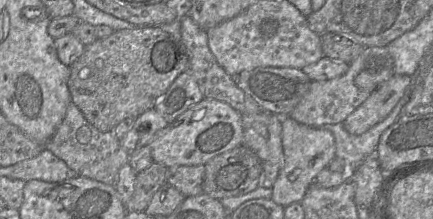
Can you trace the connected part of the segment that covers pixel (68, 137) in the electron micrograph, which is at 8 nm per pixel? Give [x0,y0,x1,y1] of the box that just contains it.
[44,102,130,185]

